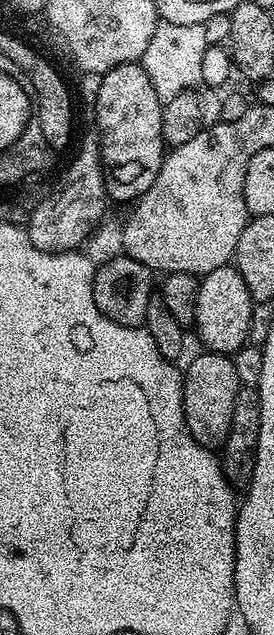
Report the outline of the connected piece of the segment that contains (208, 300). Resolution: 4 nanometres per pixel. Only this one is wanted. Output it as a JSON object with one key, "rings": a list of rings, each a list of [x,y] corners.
{"rings":[[[231,263],[224,264],[205,272],[200,280],[198,302],[196,303],[196,318],[194,329],[200,335],[203,347],[209,352],[231,354],[248,343],[250,318],[254,301],[250,290],[246,290],[246,282],[242,282],[242,274]]]}

